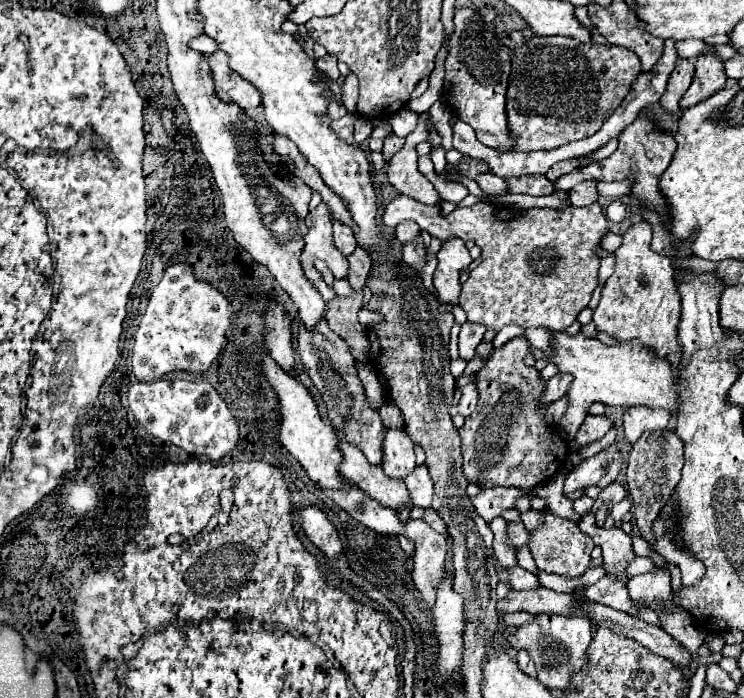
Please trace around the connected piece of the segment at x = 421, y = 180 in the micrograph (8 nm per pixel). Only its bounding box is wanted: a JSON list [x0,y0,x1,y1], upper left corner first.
[388,113,440,205]

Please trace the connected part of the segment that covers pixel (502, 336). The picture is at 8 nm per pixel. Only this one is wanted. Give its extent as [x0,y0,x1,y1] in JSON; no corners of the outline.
[492,325,524,349]

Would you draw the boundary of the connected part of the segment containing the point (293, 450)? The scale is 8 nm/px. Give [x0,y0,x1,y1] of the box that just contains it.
[260,355,346,489]

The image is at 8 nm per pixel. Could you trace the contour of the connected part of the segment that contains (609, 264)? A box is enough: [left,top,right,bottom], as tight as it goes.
[598,249,614,285]

